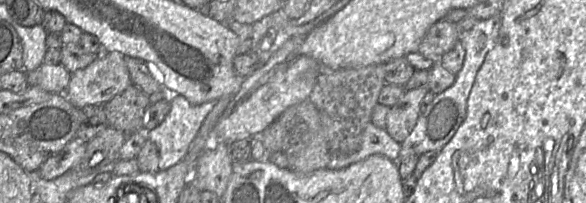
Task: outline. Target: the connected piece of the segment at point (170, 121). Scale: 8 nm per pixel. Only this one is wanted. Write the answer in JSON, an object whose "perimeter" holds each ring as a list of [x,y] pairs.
{"perimeter":[[[180,94],[170,95],[170,111],[163,122],[145,131],[146,140],[158,148],[160,171],[185,159],[191,143],[215,103],[208,101],[194,105]]]}

